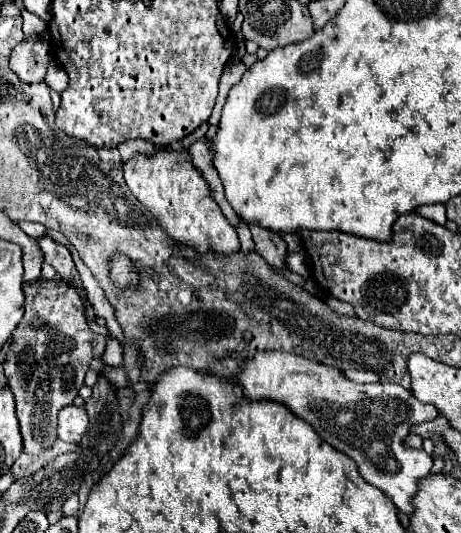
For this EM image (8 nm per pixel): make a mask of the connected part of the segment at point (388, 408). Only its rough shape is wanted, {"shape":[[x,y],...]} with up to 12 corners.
{"shape":[[285,351],[233,383],[285,405],[405,515],[433,458],[403,447],[439,411]]}

